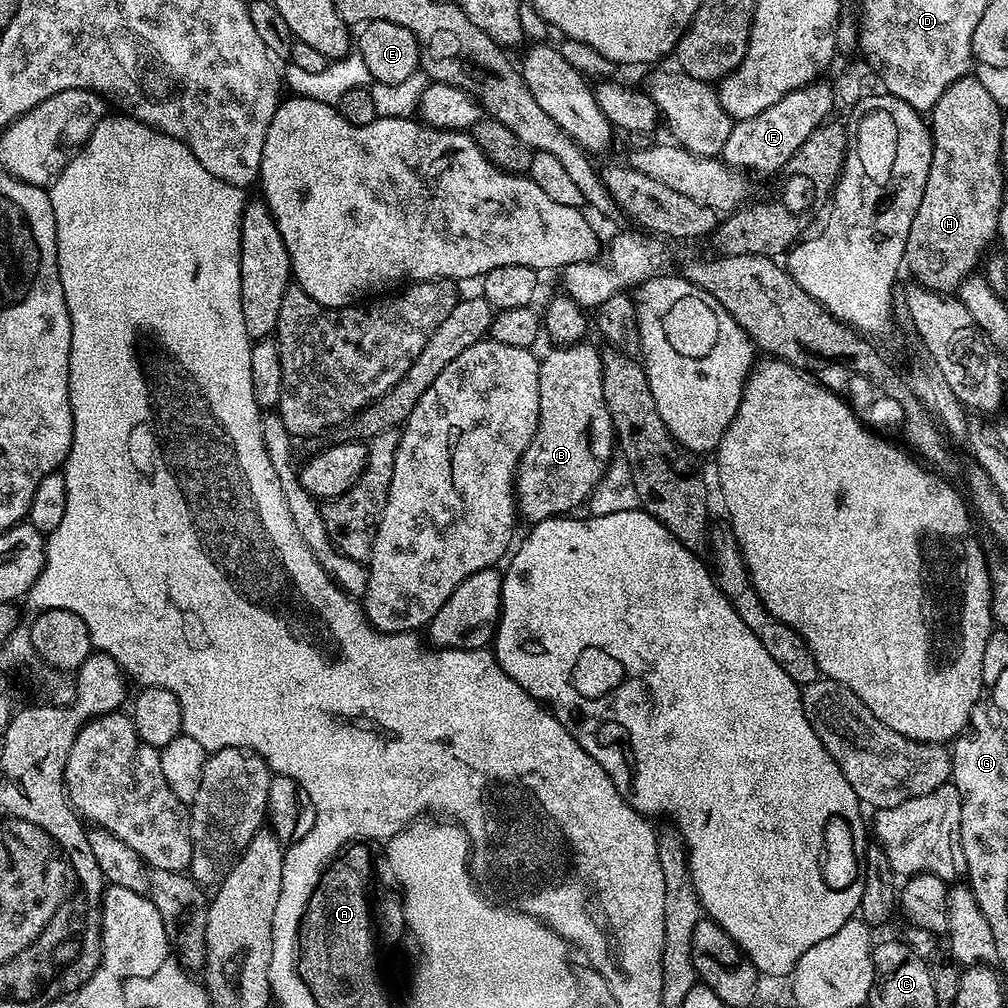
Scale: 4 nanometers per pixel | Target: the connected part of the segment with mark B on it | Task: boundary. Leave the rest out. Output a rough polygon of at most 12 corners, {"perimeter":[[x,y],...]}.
{"perimeter":[[602,352],[540,360],[516,467],[528,522],[572,514],[614,457]]}

